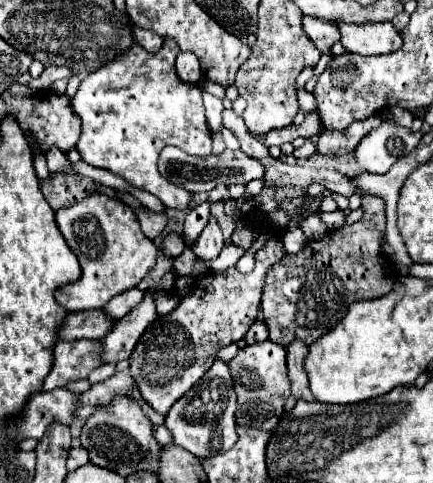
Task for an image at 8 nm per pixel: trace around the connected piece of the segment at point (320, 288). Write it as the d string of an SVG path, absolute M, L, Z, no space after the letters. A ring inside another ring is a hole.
M379 196L361 198L363 218L351 226L341 226L339 230L327 232L321 240L313 240L299 254L285 254L269 274L261 298L261 310L265 324L269 328L269 340L281 346L289 346L293 340L301 340L305 346L311 346L315 340L333 330L349 310L349 304L355 300L373 300L391 292L395 278L389 272L383 258L383 236L385 236L385 200Z

